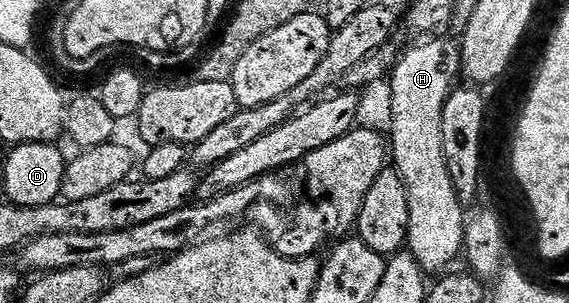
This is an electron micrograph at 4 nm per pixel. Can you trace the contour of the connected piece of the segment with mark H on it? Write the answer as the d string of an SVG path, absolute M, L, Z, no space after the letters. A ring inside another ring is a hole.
M435 38L432 42L423 42L420 46L415 46L407 55L405 53L396 61L393 69L393 73L390 75L390 82L393 88L393 110L392 110L392 122L389 129L389 146L393 151L393 166L398 170L400 176L403 178L404 184L407 186L408 192L408 208L411 212L411 219L408 222L408 234L406 245L409 247L409 253L419 262L424 271L431 272L431 270L441 270L439 272L446 271L451 261L455 257L464 253L464 238L467 232L467 222L465 221L465 214L463 216L463 206L461 203L461 197L455 188L455 182L450 176L449 164L446 163L445 156L445 136L442 135L442 114L445 112L445 104L447 98L450 96L452 90L457 86L457 81L460 77L463 68L463 51L458 41L450 42L447 38Z

